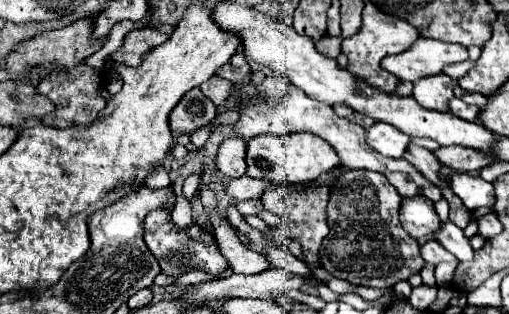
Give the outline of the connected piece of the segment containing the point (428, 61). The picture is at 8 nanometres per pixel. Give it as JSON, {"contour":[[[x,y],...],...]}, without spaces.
{"contour":[[[419,39],[405,53],[385,57],[381,67],[397,75],[401,81],[417,81],[439,75],[443,67],[467,59],[467,47],[457,47],[455,43],[437,43],[435,39]]]}

